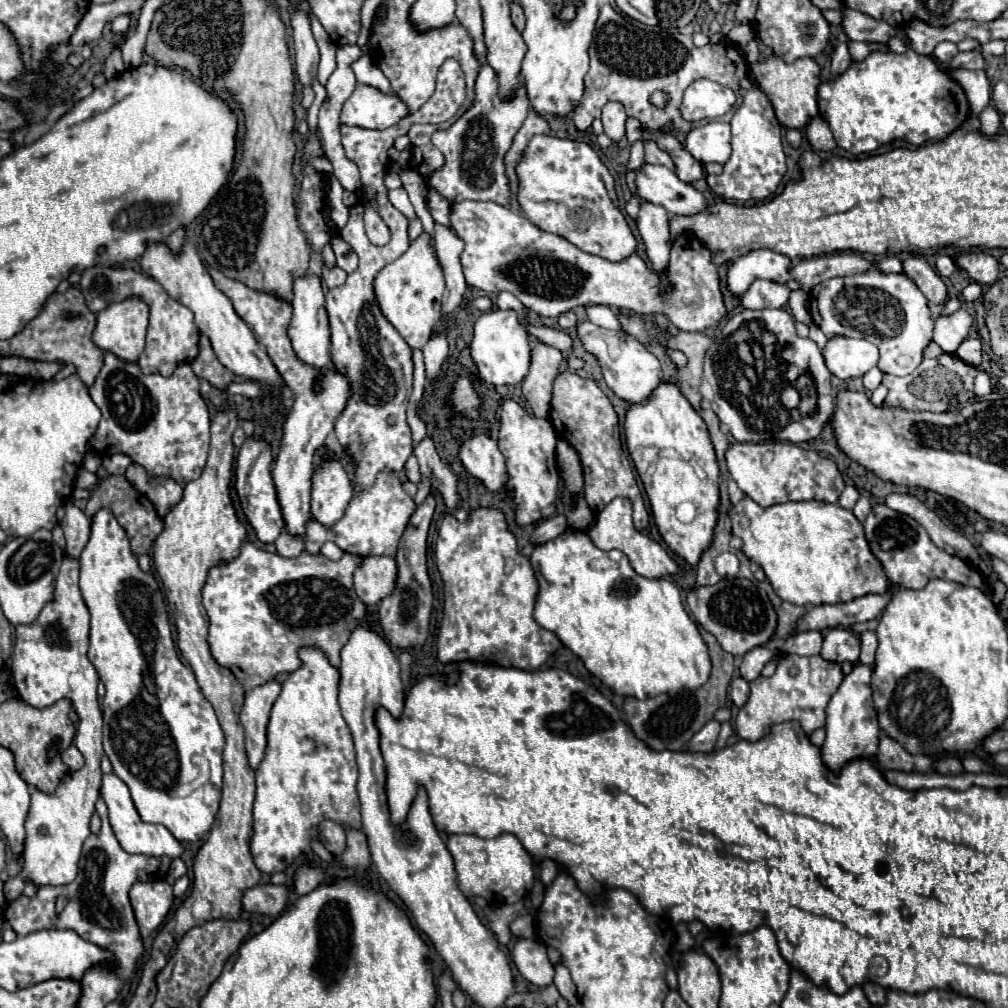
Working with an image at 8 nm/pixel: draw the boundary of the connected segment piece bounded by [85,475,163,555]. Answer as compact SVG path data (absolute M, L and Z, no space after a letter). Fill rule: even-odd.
M109 475L97 485L97 489L91 493L91 497L89 497L87 505L85 505L85 515L91 519L103 507L109 509L115 515L117 523L125 529L125 533L127 533L127 537L131 541L131 549L133 549L135 555L143 555L143 553L151 551L153 541L163 531L163 521L159 521L153 503L145 495L135 491L131 487L131 483L127 483L127 479L123 475L117 475L117 477Z

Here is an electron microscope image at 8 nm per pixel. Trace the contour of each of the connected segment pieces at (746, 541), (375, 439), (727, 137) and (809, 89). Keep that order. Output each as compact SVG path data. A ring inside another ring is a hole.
M745 497L739 505L731 509L729 517L733 521L733 535L743 539L743 553L765 569L767 579L771 581L775 593L783 601L789 601L795 605L823 605L823 603L835 605L835 603L847 603L871 593L883 595L895 587L891 581L887 581L887 575L879 559L871 553L863 533L863 525L855 519L851 511L839 505L801 501L801 503L781 503L781 505L773 505L765 509Z
M447 59L437 75L437 89L429 97L429 101L403 117L397 125L375 131L363 127L349 127L341 125L341 143L345 149L345 157L351 159L361 171L361 187L357 191L357 203L349 207L349 221L341 229L343 241L347 241L353 251L359 255L359 267L347 275L347 281L337 287L329 289L325 295L325 309L331 323L331 361L337 371L343 371L351 381L351 399L347 401L345 411L335 423L335 435L339 443L349 451L351 461L355 465L353 483L355 495L347 505L343 519L327 531L319 527L315 519L311 519L311 527L307 527L305 551L311 555L319 555L323 543L333 541L345 553L359 553L359 555L385 555L395 557L399 539L409 523L411 513L415 511L413 499L403 491L399 473L405 467L409 455L413 453L411 429L405 419L407 399L411 393L413 381L413 359L411 347L403 341L399 331L385 319L379 309L373 291L375 275L391 261L401 257L409 247L409 219L397 211L391 201L387 199L387 187L383 183L385 175L389 173L391 159L389 149L399 135L407 135L409 127L415 123L445 123L449 121L465 99L465 79L459 63L455 59ZM369 203L375 203L381 217L387 221L393 237L385 247L377 247L367 239L365 225L363 225L363 211ZM389 417L395 421L389 423Z
M707 123L693 129L685 139L687 151L705 163L725 165L731 157L731 129L729 123Z
M771 55L765 61L751 63L749 73L747 73L749 81L767 95L767 99L771 101L771 105L775 109L779 123L785 129L803 129L819 113L817 111L817 87L821 83L819 75L821 75L821 69L811 57L803 57L793 63L785 63L777 55Z

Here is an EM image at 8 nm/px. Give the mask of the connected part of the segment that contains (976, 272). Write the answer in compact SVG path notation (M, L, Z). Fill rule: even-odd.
M969 253L963 255L963 269L969 273L969 277L981 285L991 285L997 281L999 263L995 257L987 253Z

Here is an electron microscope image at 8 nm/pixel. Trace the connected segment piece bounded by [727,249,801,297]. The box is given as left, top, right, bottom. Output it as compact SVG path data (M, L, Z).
M769 249L751 251L729 265L727 289L733 297L743 297L755 279L769 279L775 283L783 283L791 291L801 289L801 283L789 275L791 267L793 267L791 259L781 253Z

